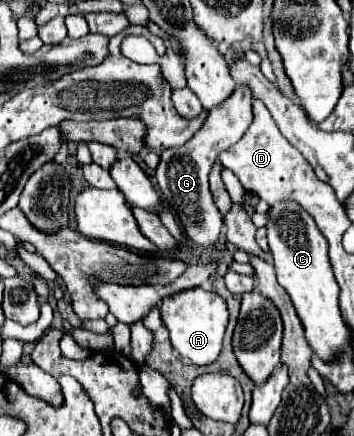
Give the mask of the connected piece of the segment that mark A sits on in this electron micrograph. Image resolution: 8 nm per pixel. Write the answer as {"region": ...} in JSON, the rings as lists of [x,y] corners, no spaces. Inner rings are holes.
{"region":[[[196,287],[192,291],[184,291],[184,295],[176,295],[176,299],[164,299],[160,313],[166,329],[170,331],[172,347],[182,355],[184,361],[194,365],[210,365],[218,361],[228,325],[226,301],[220,295]]]}

